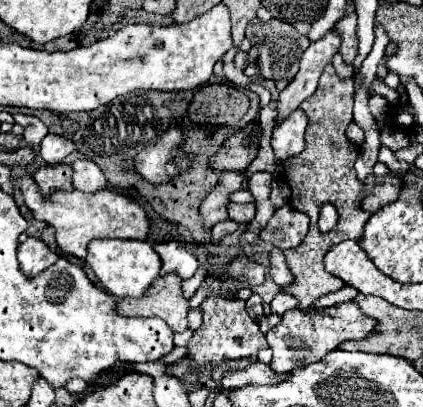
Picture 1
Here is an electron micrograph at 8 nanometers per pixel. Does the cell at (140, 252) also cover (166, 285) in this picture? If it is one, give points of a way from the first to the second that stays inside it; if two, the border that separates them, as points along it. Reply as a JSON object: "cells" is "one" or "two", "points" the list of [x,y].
{"cells":"two","points":[[116,299],[140,300],[143,296],[147,295],[154,281],[162,275]]}

